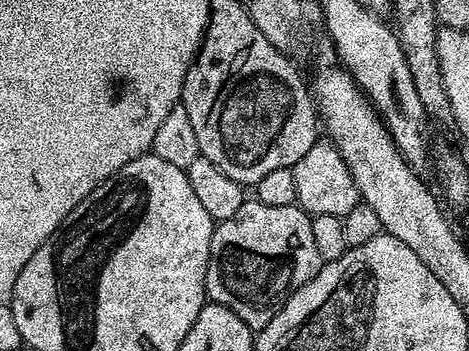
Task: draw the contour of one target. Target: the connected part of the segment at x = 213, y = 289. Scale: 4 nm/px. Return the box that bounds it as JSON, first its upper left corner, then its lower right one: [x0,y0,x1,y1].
[206,199,324,331]

